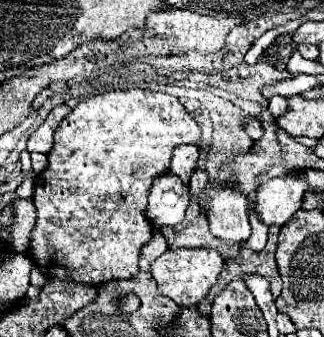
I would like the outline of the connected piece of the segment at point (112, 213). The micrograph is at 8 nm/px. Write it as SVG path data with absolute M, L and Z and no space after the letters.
M125 89L125 91L109 91L103 95L95 95L83 103L79 103L55 129L55 141L53 141L53 149L49 151L49 165L43 173L39 173L35 177L35 193L33 193L33 203L37 209L37 221L35 227L31 231L31 243L29 243L29 257L33 259L33 263L41 269L41 273L51 279L57 277L61 281L71 281L71 283L83 283L83 285L93 285L99 287L103 283L109 281L121 281L121 279L129 279L135 277L139 273L139 255L141 249L145 245L145 241L149 241L149 237L153 237L153 225L151 221L147 221L145 217L145 209L147 209L147 195L149 189L155 181L155 177L159 173L169 171L171 165L171 157L173 157L173 149L177 145L199 145L201 155L205 155L205 149L201 147L201 125L195 121L195 117L171 95L167 93L157 93L157 91L149 91L149 89Z

